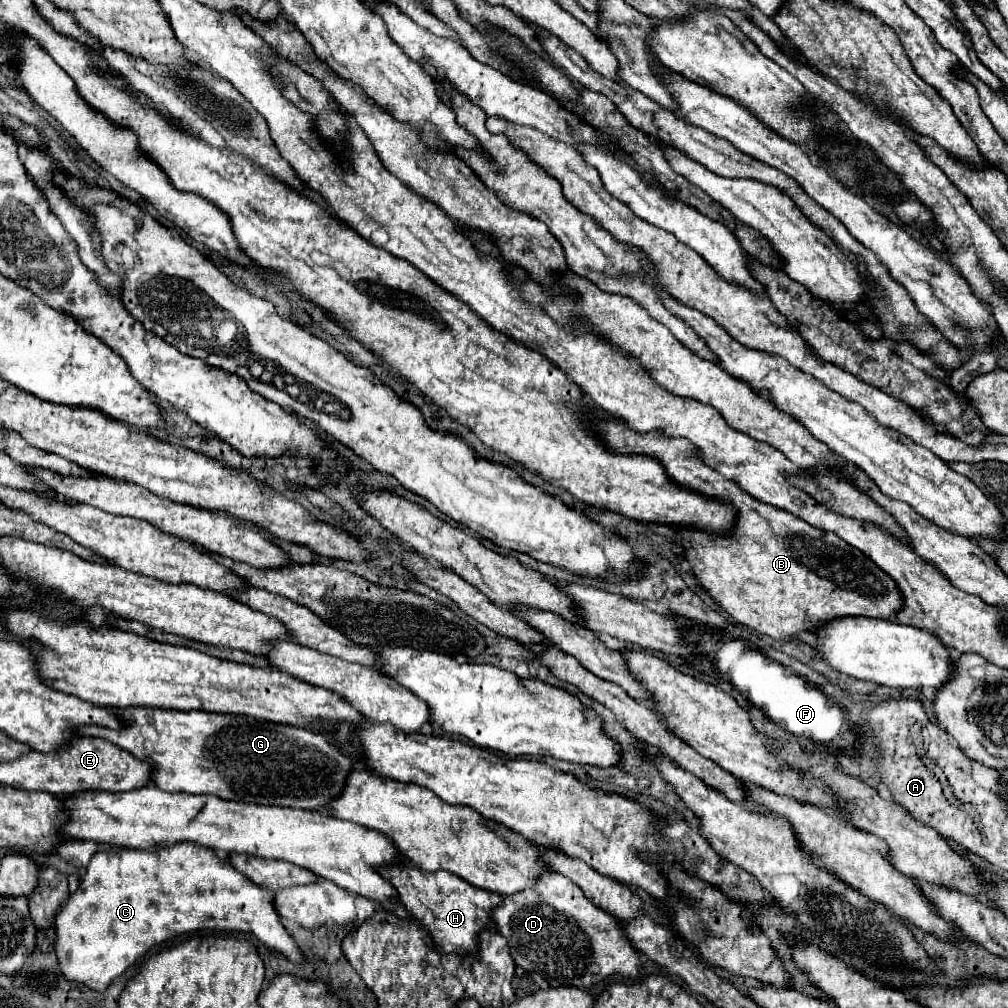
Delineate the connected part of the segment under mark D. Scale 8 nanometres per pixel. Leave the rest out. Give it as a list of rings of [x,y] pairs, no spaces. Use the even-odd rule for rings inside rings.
[[[544,873],[542,879],[526,891],[514,893],[510,897],[504,897],[504,903],[492,911],[492,917],[500,929],[500,933],[506,937],[510,953],[516,961],[516,965],[540,973],[548,979],[550,987],[578,987],[578,989],[590,989],[594,983],[604,981],[612,975],[622,975],[626,979],[640,977],[642,961],[638,949],[630,943],[620,923],[606,911],[594,907],[574,885],[568,877],[558,873]]]

